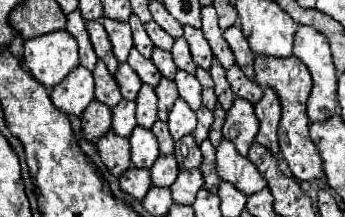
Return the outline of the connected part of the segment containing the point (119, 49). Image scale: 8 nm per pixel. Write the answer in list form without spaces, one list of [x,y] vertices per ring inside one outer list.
[[[109,17],[101,19],[101,25],[105,27],[109,41],[113,45],[113,53],[119,59],[119,63],[123,63],[133,47],[133,37],[131,37],[131,27],[127,21],[115,21]]]

